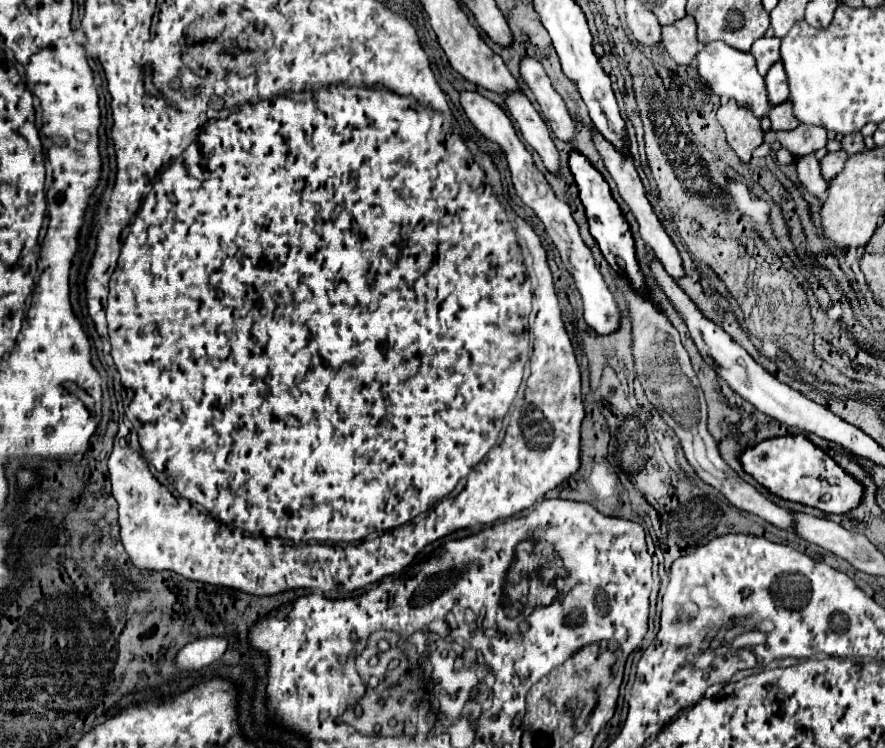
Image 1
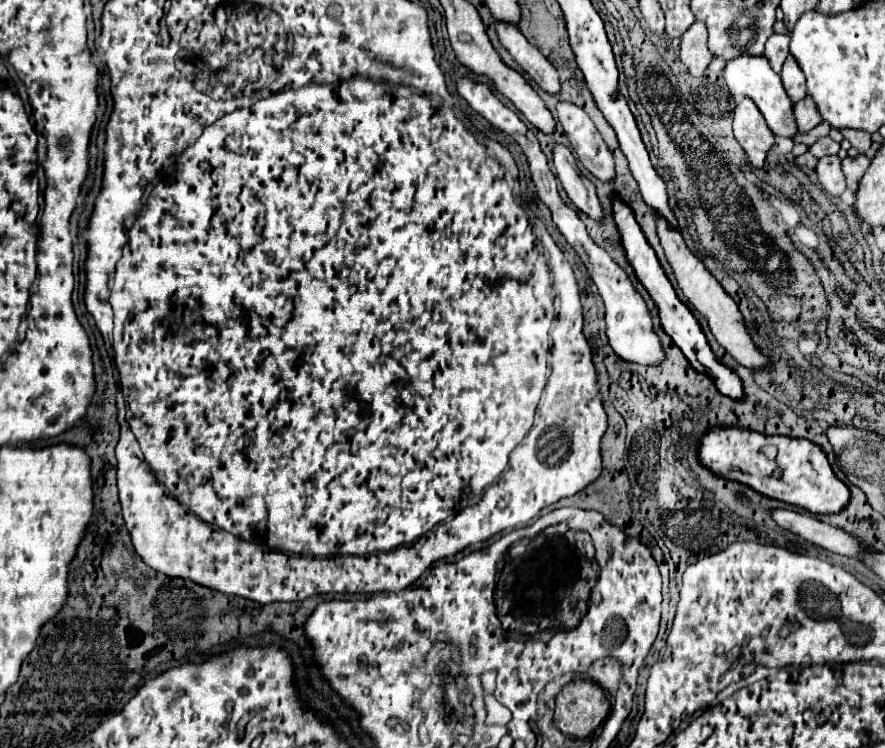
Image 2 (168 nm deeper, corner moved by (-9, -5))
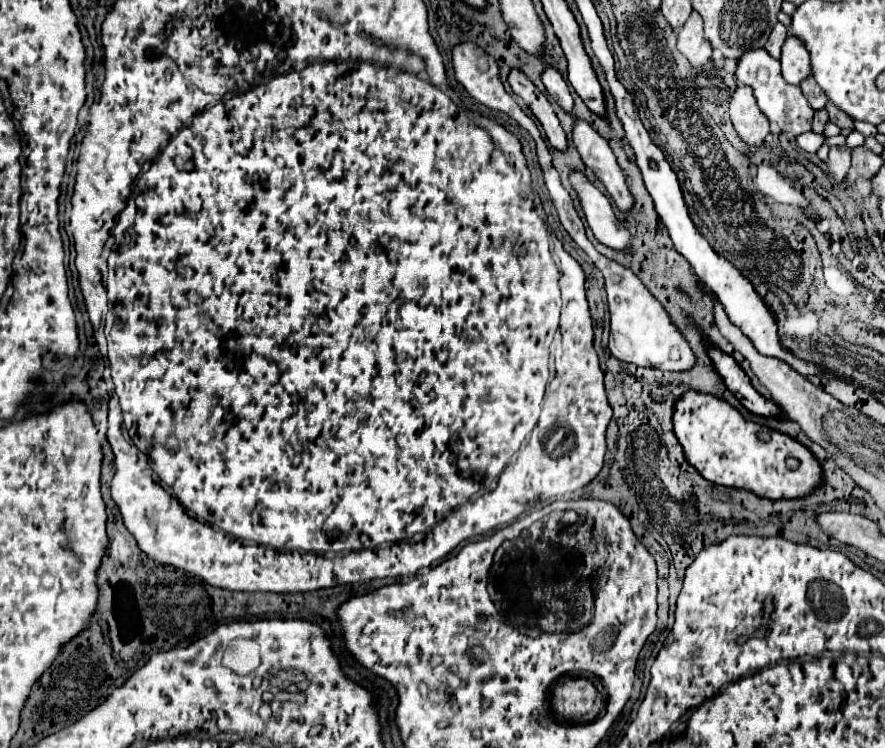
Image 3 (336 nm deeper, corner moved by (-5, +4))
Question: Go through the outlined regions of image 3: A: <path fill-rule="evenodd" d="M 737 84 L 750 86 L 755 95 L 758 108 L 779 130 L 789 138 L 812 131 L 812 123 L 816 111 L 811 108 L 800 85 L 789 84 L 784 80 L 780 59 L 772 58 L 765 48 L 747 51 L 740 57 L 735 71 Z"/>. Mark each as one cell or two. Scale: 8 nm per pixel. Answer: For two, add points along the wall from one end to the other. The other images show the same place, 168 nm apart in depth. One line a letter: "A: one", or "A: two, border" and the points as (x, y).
A: one

